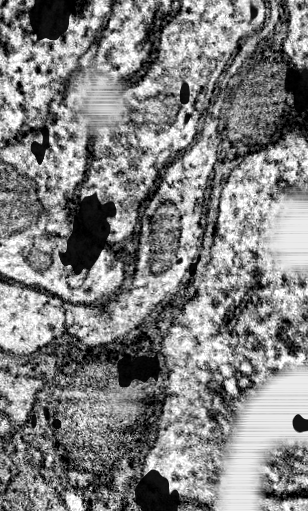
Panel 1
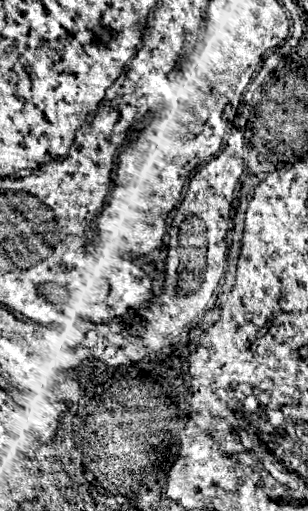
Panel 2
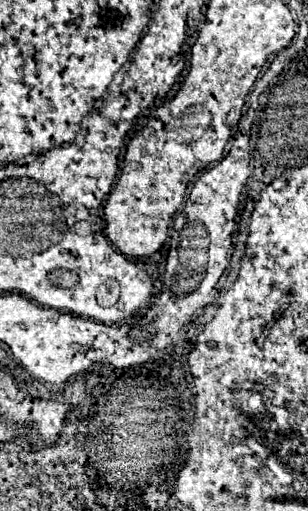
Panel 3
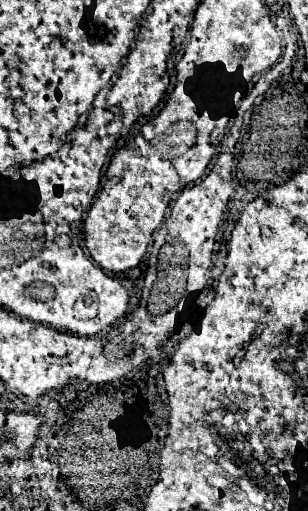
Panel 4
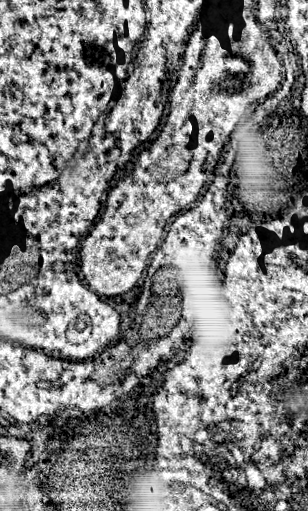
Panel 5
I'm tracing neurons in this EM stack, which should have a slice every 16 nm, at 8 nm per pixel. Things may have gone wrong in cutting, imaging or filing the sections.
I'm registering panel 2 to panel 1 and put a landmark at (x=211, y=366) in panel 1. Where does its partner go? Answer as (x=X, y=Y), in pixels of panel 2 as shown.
(x=233, y=384)

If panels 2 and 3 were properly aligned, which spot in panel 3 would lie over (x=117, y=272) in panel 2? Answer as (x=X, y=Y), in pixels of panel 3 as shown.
(x=125, y=276)

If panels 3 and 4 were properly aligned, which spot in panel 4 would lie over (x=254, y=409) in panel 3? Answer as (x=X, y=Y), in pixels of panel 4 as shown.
(x=228, y=427)

